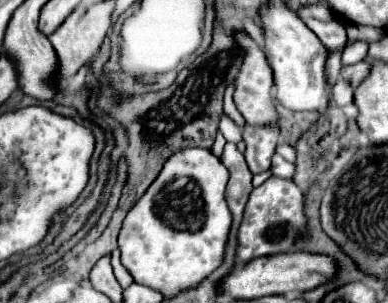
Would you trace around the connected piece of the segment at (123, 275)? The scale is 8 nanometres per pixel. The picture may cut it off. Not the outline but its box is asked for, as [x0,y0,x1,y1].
[111,249,133,287]

